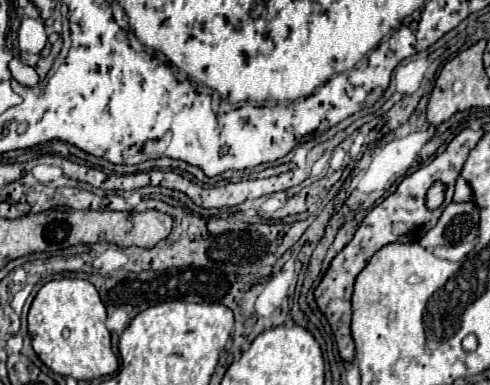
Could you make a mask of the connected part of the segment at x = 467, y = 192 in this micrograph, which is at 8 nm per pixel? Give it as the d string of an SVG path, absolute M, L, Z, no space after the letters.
M463 177L457 179L455 183L455 195L453 195L453 201L455 203L465 203L471 199L471 187L467 185L467 181Z

